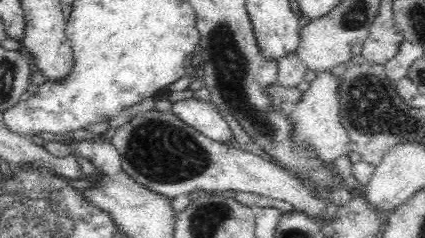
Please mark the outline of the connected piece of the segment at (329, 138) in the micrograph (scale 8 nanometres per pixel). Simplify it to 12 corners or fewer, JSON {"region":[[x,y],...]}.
{"region":[[319,72],[289,113],[324,162],[347,152],[341,77]]}

